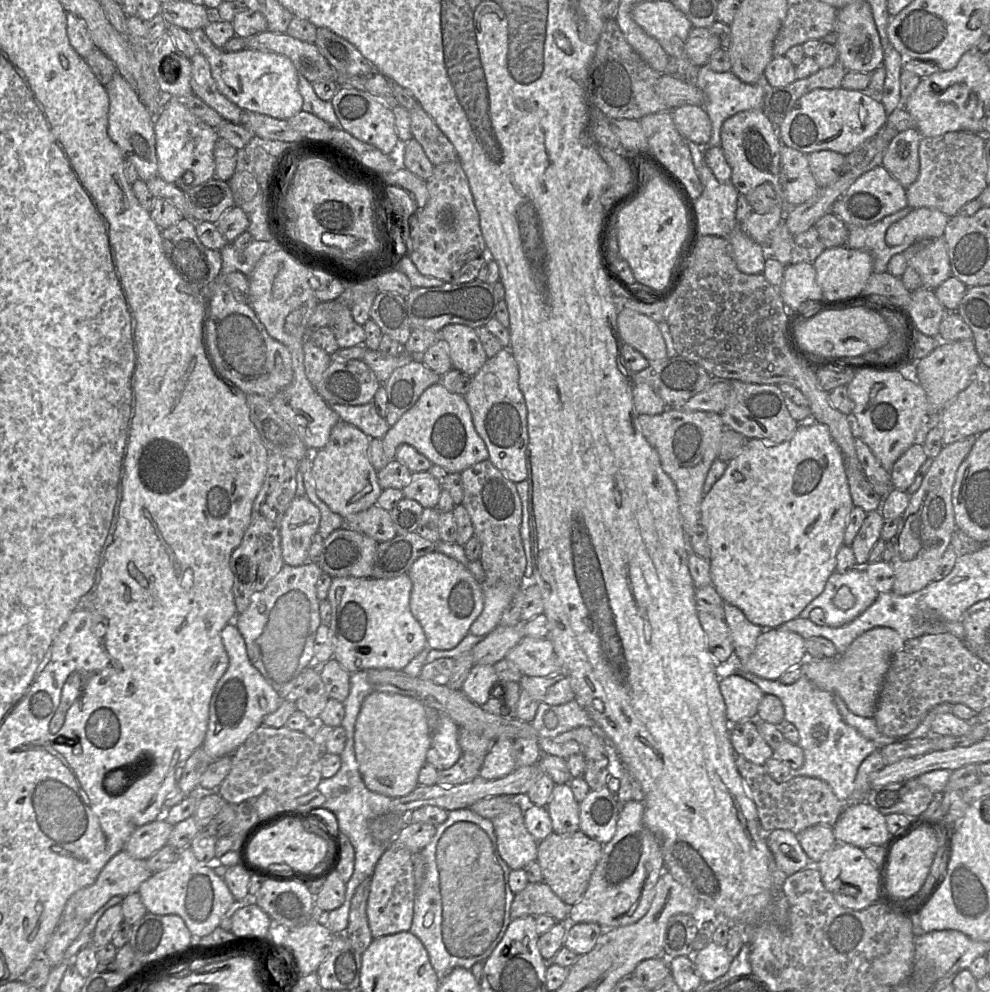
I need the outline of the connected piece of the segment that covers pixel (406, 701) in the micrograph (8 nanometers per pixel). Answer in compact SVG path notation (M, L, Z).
M374 691L362 703L355 724L354 749L366 787L378 794L399 798L418 785L418 776L432 747L426 706L417 698Z

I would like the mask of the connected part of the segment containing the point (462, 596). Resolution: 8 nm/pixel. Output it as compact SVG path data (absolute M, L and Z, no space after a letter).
M440 552L428 553L414 562L408 575L412 581L410 610L420 623L427 638L427 647L433 650L451 650L469 633L469 628L483 610L482 585L457 560Z

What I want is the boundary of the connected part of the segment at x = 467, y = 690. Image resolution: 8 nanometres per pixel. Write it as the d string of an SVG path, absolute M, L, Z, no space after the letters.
M474 664L462 684L461 691L476 705L484 705L497 682L498 676L493 665Z

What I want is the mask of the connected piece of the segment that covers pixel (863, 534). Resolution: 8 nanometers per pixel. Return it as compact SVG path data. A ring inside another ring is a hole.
M874 510L867 513L851 545L856 558L857 567L863 567L868 564L870 552L875 543L880 539L883 524L884 518L879 511Z

